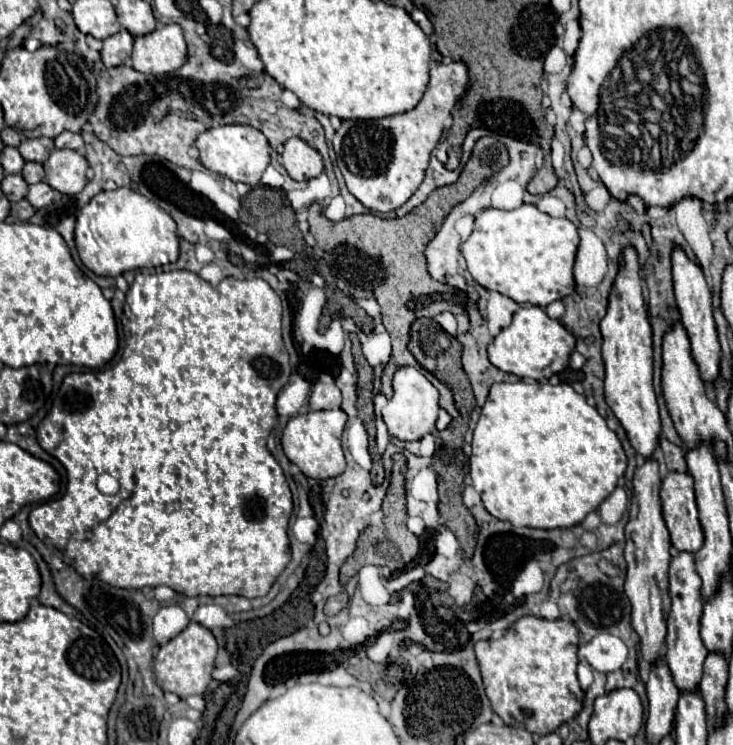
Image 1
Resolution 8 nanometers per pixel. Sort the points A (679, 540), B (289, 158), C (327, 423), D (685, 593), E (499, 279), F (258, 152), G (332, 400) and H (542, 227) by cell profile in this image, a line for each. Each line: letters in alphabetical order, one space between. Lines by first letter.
A
B
C
D
E H
F
G

